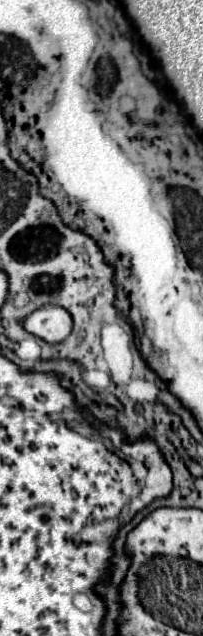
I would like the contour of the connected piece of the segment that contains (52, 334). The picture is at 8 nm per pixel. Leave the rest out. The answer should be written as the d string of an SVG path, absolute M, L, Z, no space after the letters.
M39 307L25 319L25 329L49 343L63 341L73 327L73 319L69 311L63 307Z

